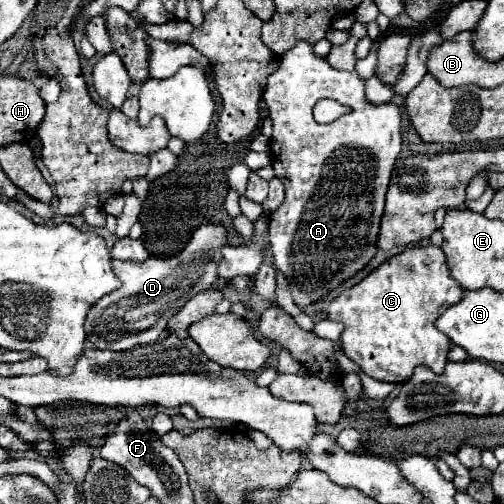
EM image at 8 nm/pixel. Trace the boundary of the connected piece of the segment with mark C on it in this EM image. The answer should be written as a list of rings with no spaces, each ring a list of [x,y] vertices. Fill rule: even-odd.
[[[417,245],[387,259],[361,283],[333,299],[329,319],[345,325],[343,351],[365,375],[385,383],[405,383],[417,365],[443,373],[451,339],[435,327],[435,321],[461,299],[463,287],[447,273],[443,251],[435,245]]]

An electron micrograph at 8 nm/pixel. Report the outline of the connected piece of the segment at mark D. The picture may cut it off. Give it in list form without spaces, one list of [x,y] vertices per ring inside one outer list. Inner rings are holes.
[[[207,223],[195,231],[195,237],[187,243],[179,257],[157,259],[149,257],[145,265],[133,261],[113,259],[111,269],[121,281],[121,287],[99,299],[85,317],[87,343],[95,349],[127,351],[135,345],[149,345],[159,341],[169,319],[197,293],[211,289],[217,283],[215,261],[219,261],[219,249],[227,243],[227,233],[223,225]]]

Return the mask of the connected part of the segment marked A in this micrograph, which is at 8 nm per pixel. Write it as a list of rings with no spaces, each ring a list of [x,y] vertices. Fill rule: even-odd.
[[[299,41],[279,61],[279,69],[269,77],[263,95],[273,121],[271,165],[275,167],[275,177],[285,187],[285,201],[269,217],[269,245],[277,269],[287,277],[293,303],[305,309],[357,275],[377,253],[385,193],[401,151],[401,109],[391,103],[367,103],[365,81],[355,71],[337,71],[325,59],[315,57],[307,41]],[[321,99],[333,99],[349,107],[349,111],[333,123],[321,125],[313,119],[313,107]]]

